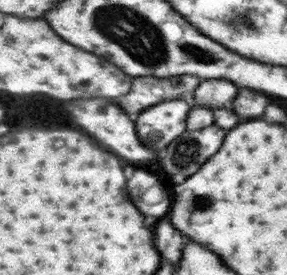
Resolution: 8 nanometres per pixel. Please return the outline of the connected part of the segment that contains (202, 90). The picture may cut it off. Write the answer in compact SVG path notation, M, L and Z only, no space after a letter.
M203 80L195 88L193 106L205 108L227 108L235 98L235 86L227 80Z

